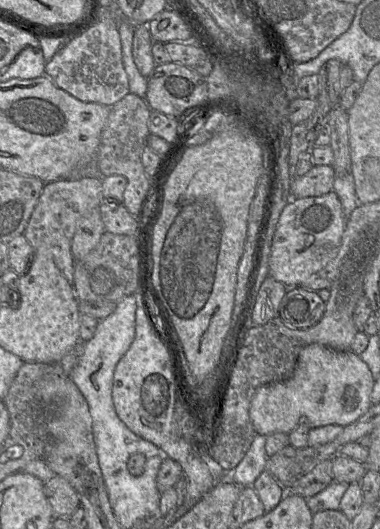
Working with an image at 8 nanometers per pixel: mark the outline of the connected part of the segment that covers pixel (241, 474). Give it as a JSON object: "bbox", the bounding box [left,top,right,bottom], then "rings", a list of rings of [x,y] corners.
{"bbox":[218,434,268,487],"rings":[[[257,434],[243,459],[232,471],[224,471],[218,482],[236,483],[241,487],[252,486],[265,470],[268,460],[265,451],[266,436]]]}

